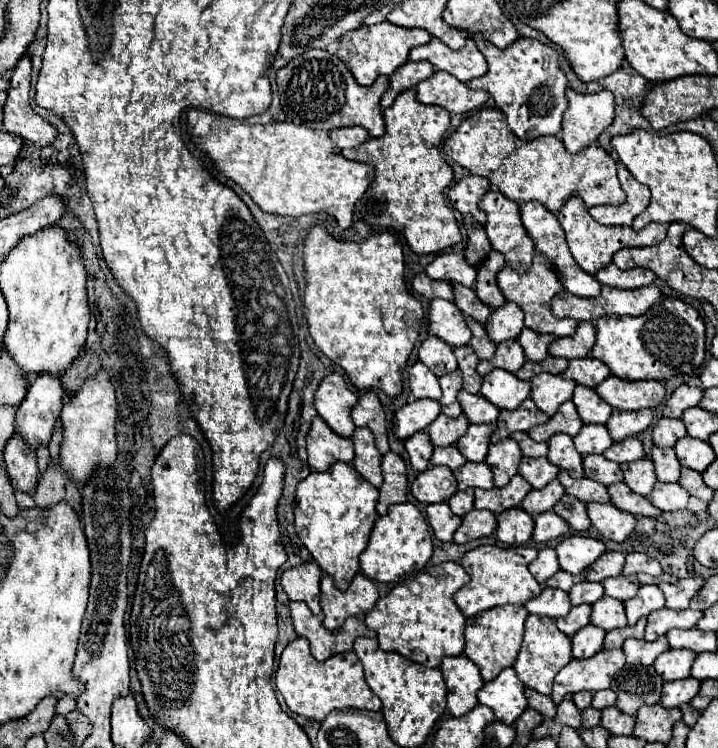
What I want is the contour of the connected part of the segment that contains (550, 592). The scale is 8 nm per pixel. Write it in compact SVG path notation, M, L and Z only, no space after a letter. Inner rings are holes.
M545 586L541 596L529 600L525 604L525 608L531 612L531 614L539 614L539 616L547 616L547 618L561 618L561 616L567 616L569 610L571 610L571 600L569 600L569 594L559 590L559 588L549 588Z

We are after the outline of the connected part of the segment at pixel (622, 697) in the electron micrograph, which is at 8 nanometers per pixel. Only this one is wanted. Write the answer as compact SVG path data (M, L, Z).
M625 664L611 682L617 692L617 708L625 714L635 714L643 704L657 704L661 698L663 680L653 666Z

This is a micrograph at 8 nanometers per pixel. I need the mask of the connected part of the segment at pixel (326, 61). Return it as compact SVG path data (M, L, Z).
M309 48L277 72L277 86L281 108L287 114L287 120L293 124L305 124L323 130L363 126L375 138L385 134L385 122L381 114L383 110L379 102L389 88L387 76L379 76L371 86L361 86L337 56L329 54L327 50Z

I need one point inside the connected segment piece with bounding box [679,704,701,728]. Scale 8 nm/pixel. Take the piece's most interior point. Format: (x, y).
(690, 715)

